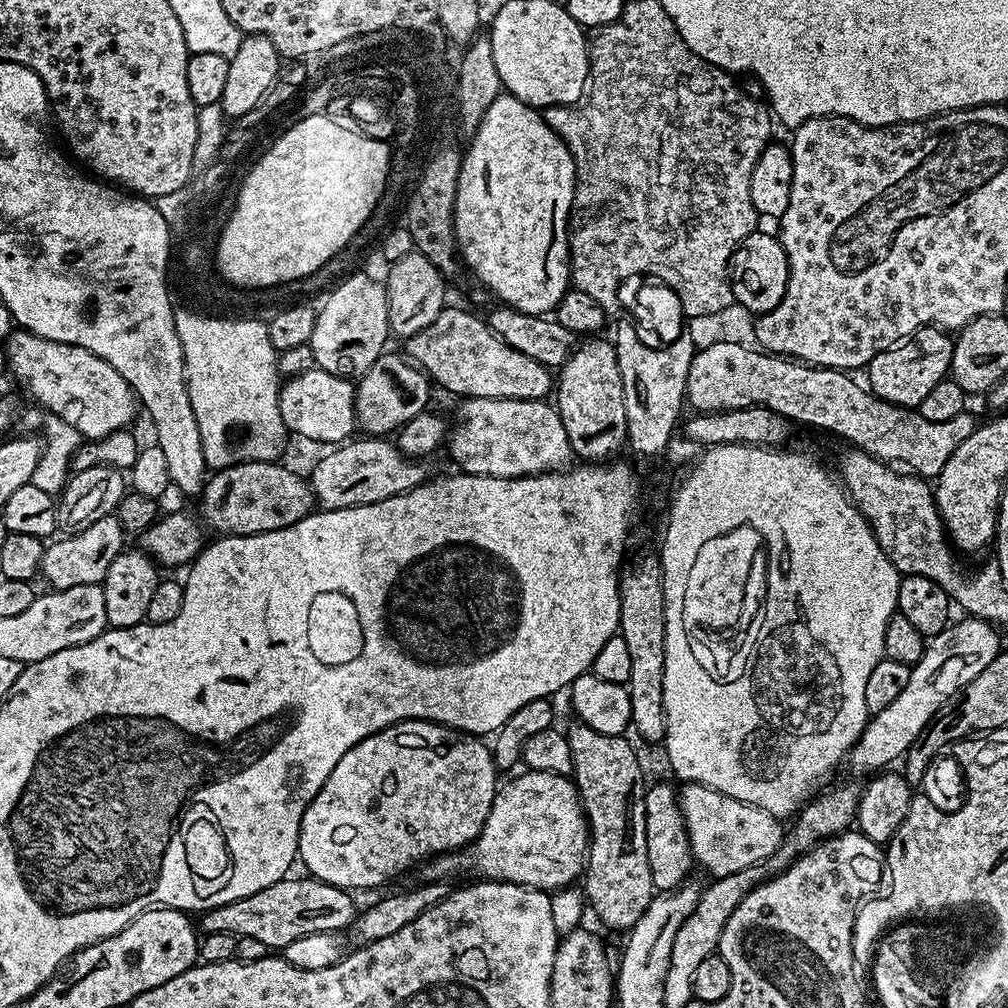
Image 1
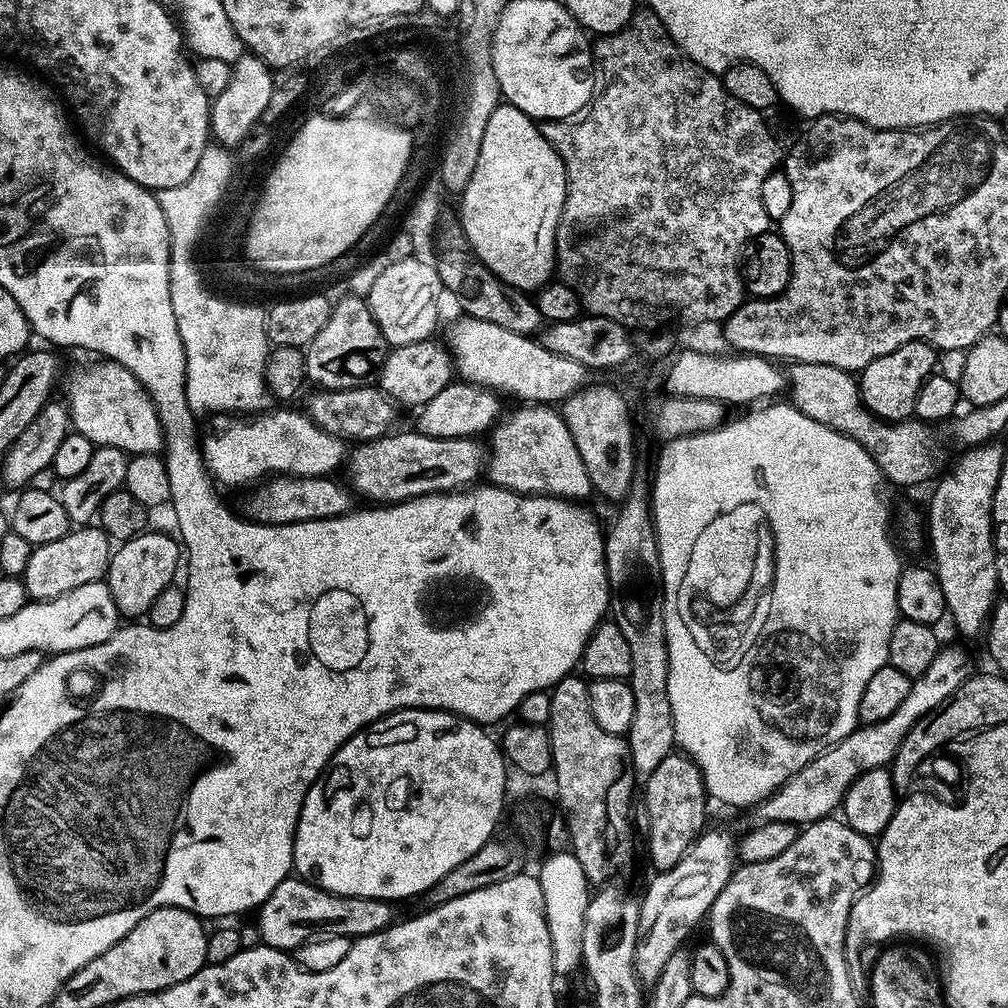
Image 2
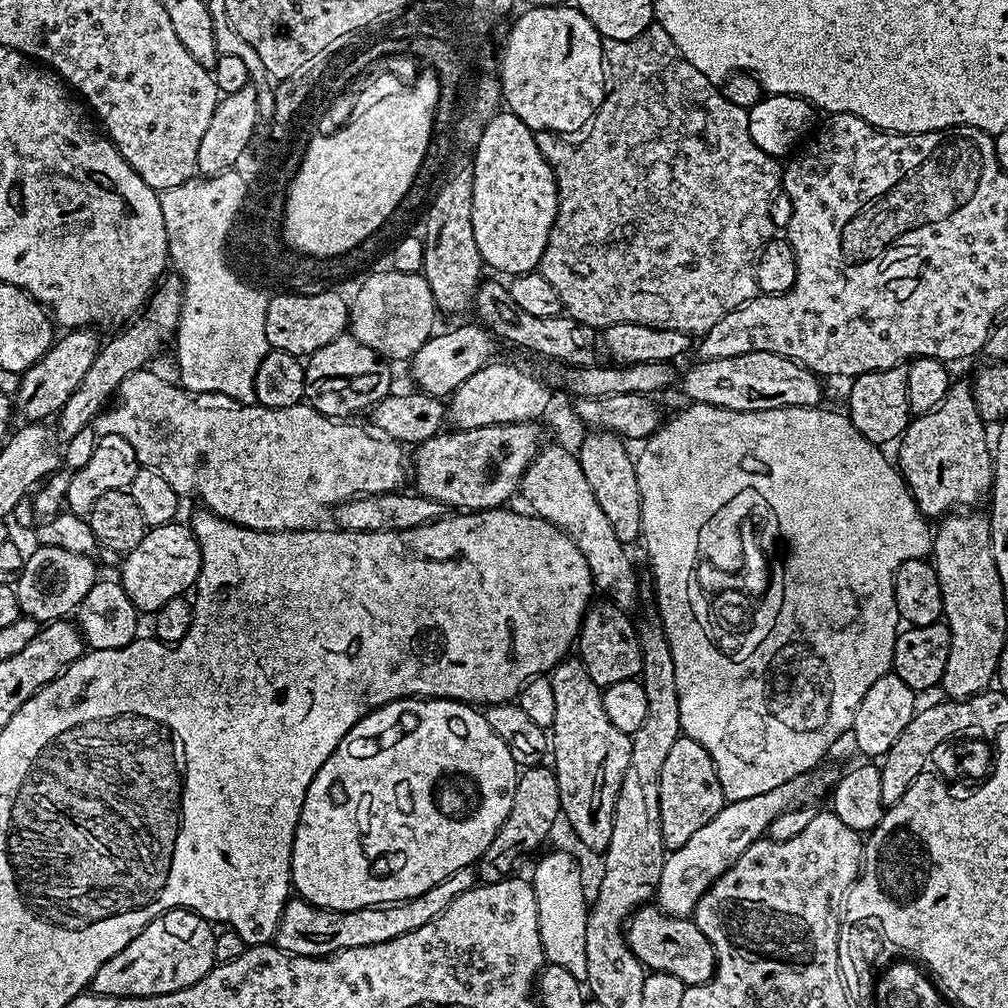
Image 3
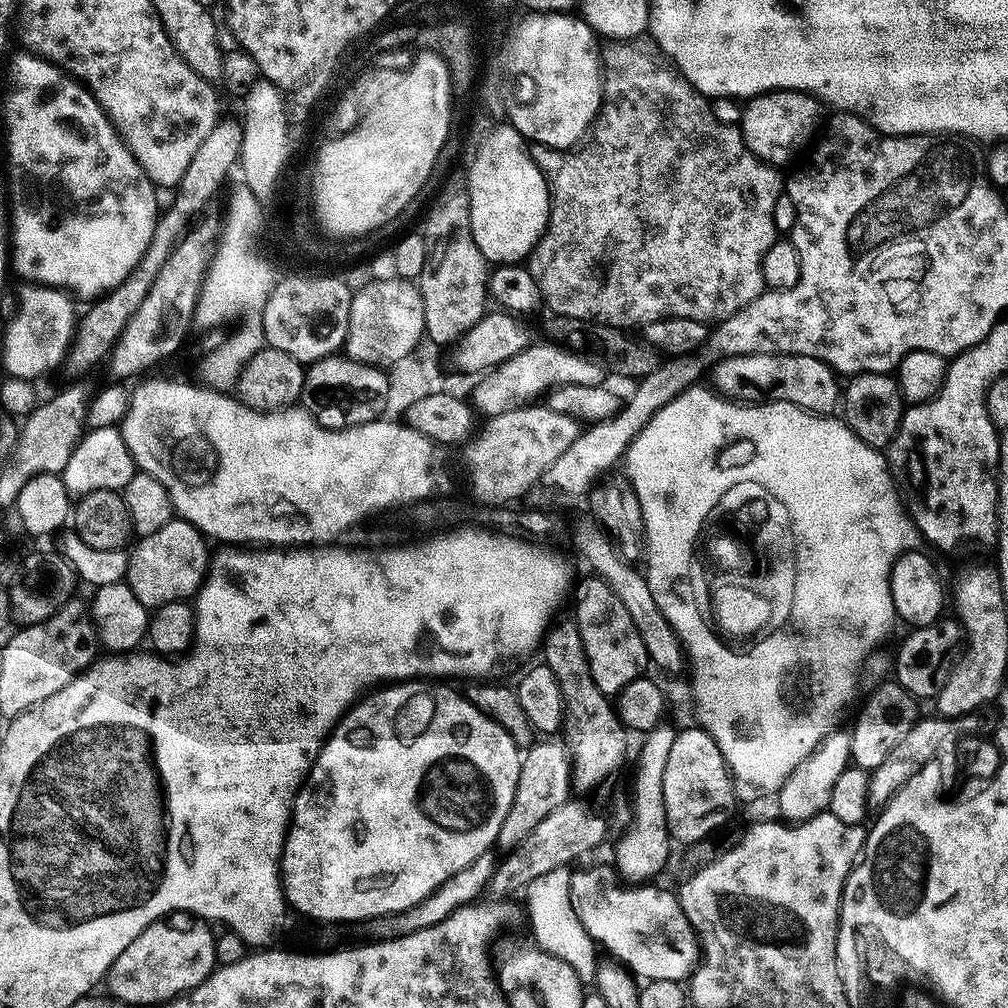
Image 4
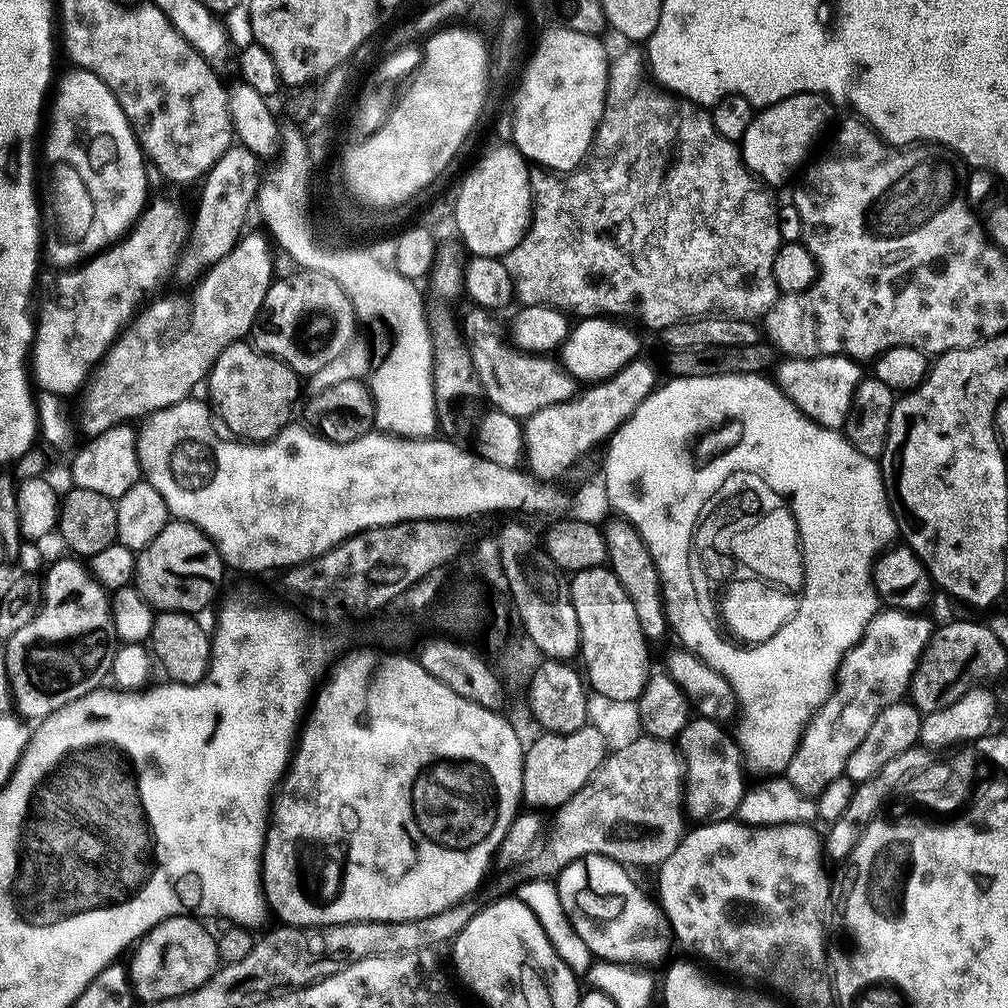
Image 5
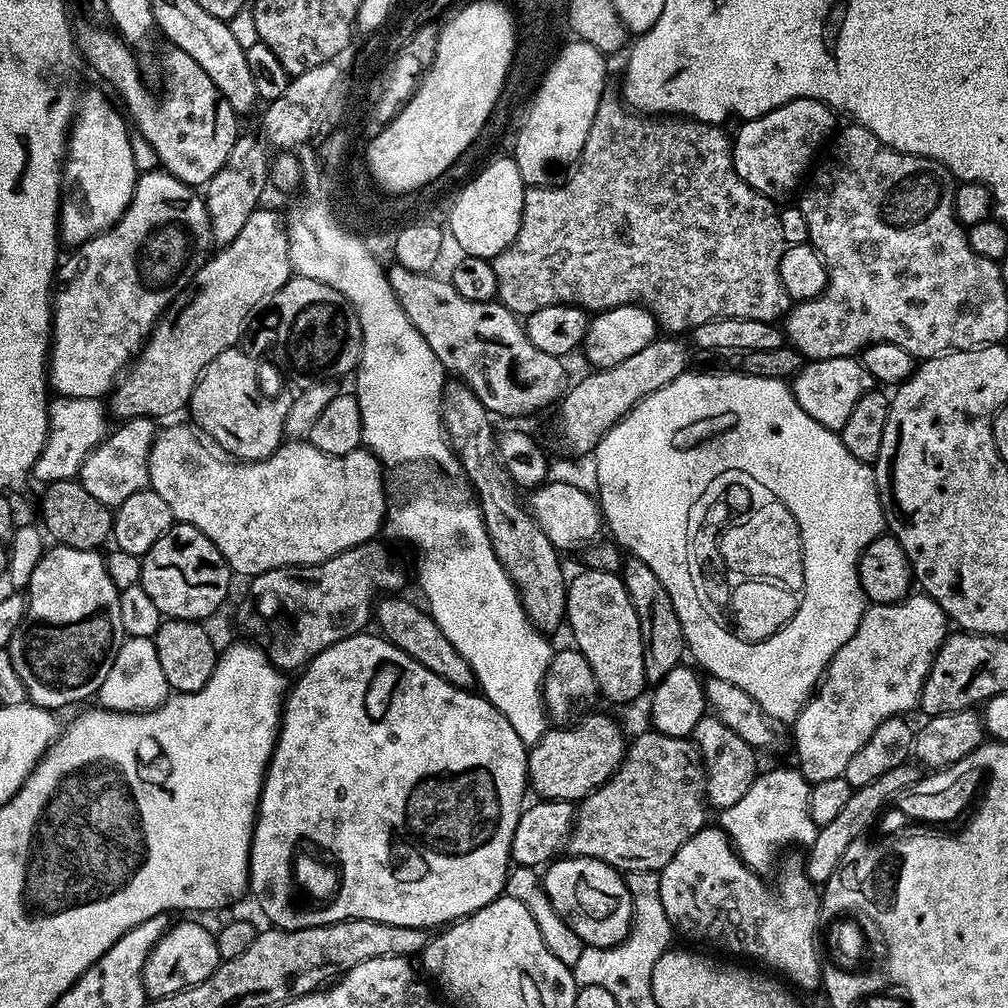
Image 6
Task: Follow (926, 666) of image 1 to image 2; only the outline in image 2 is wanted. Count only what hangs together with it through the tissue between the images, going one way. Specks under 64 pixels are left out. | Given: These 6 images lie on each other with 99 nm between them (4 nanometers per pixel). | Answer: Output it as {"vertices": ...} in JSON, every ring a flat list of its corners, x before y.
{"vertices":[[941,647,940,653,930,662,930,666,921,676,915,677,910,686,910,694,906,694,902,706,890,714,890,718,882,718,877,724,857,726,846,738,842,738,833,747,818,754,798,774,794,774,776,792,772,792,765,800,755,805,756,820,767,822,777,820,797,826,813,824,815,820,827,820,832,812,844,803,844,796,850,786,860,775,875,768,891,765,896,756,898,746,902,746,902,738,910,734,914,722,918,722,930,710,934,710,942,702,946,702,973,675,972,660,960,648]]}

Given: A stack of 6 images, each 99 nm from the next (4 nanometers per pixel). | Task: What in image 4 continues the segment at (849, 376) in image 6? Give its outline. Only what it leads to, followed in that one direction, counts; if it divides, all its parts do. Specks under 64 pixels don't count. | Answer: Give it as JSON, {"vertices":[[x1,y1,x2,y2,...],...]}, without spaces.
{"vertices":[[754,354,753,356,728,356,719,361,720,365,712,372,711,383,714,385,715,391,719,392,721,395,729,397,737,402,763,402,765,400,785,400,790,402,794,406,798,406,802,410,807,412,815,412,817,414,828,414,833,410,832,407,839,405,842,400,842,384,839,380,837,373,833,372,831,366,828,364,823,364,818,358,810,358,809,356,791,356,790,354]]}

